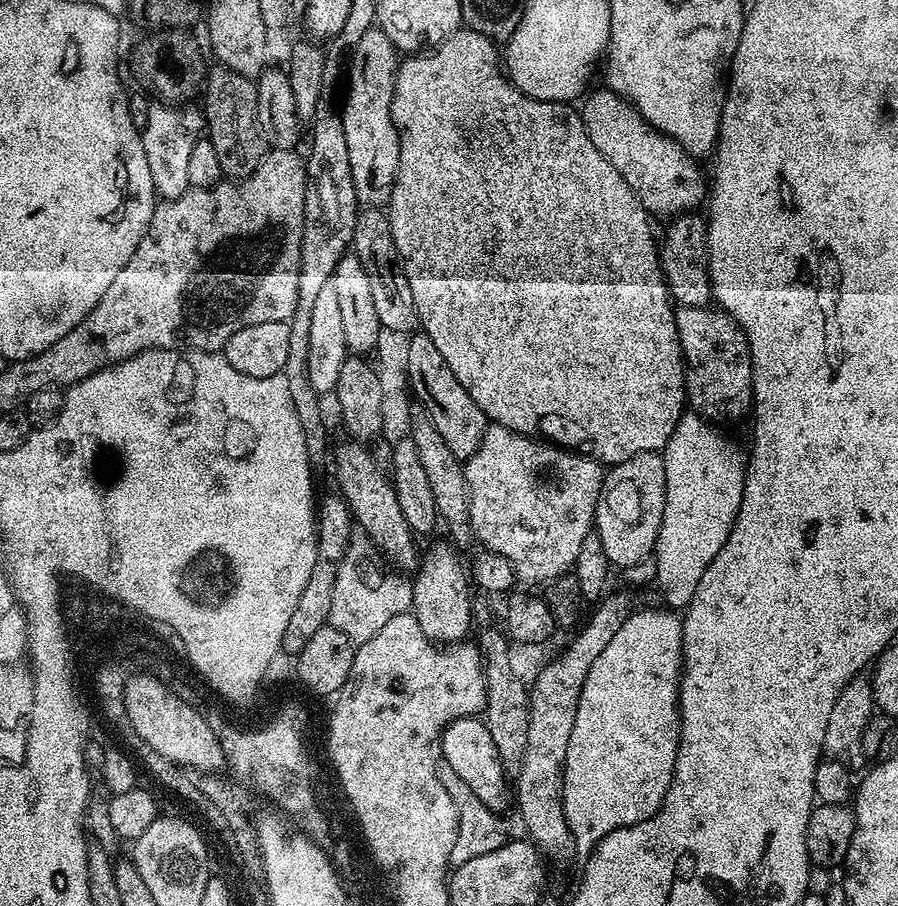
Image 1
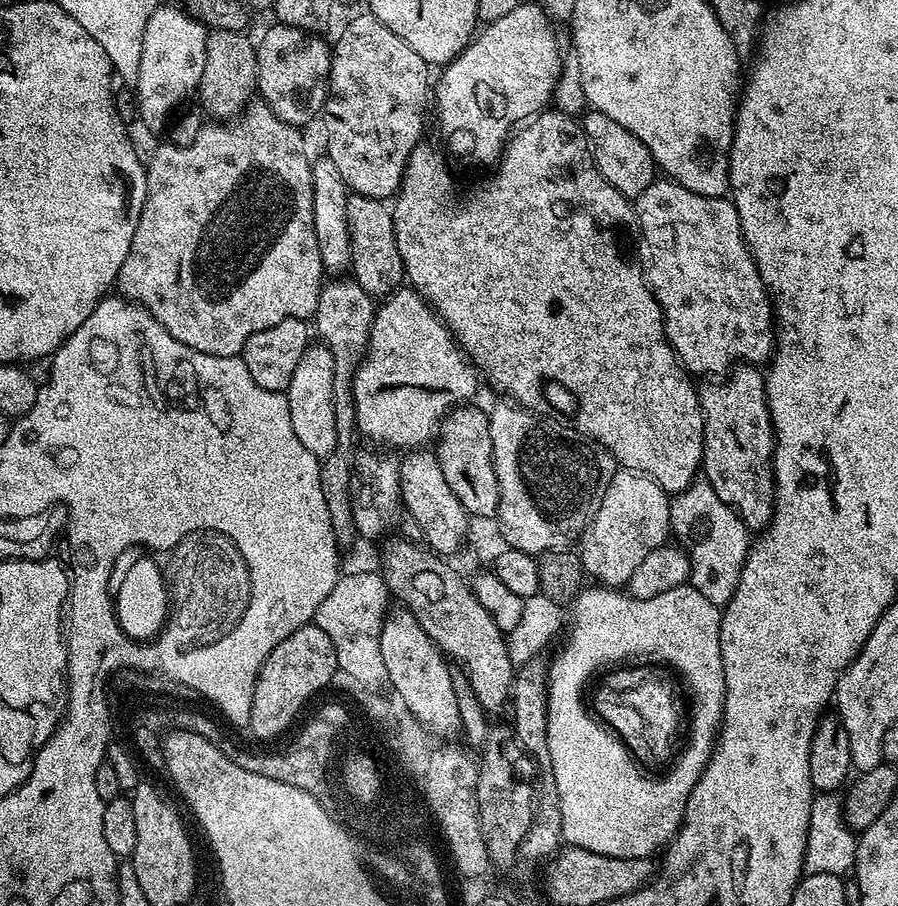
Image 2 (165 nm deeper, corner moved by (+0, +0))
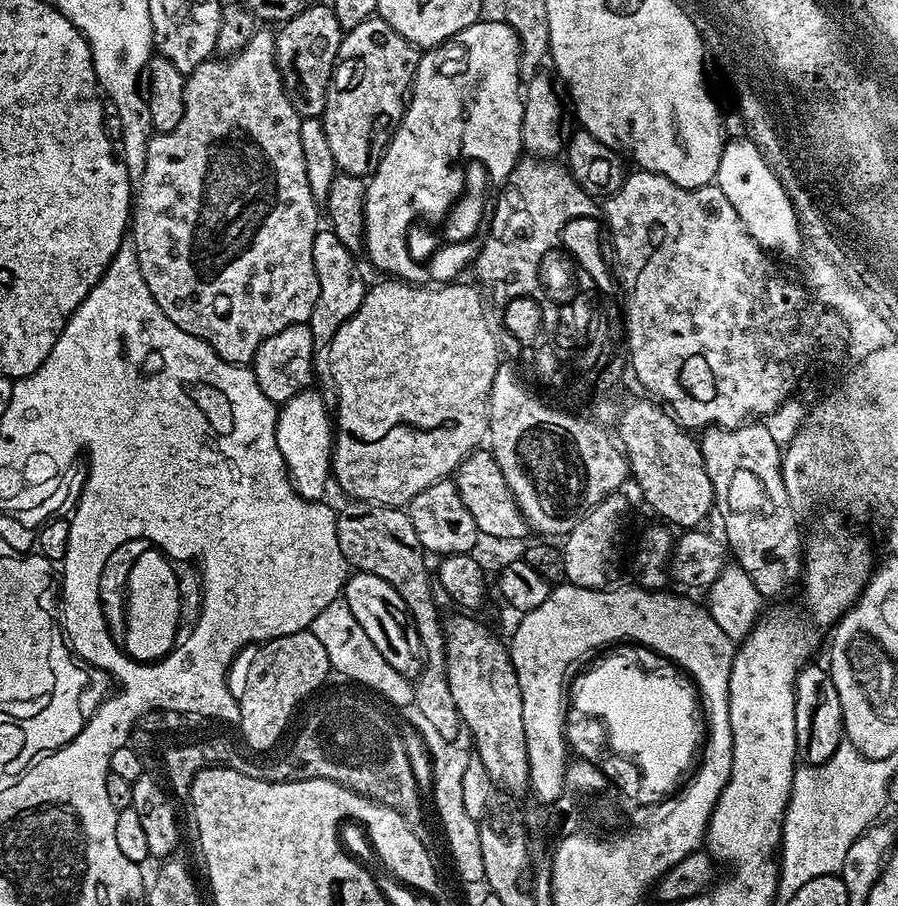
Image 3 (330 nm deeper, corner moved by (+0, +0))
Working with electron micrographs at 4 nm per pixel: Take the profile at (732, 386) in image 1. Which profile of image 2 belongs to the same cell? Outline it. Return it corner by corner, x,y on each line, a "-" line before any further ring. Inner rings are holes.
736,366
731,369
729,378
725,384
708,384
705,388
699,389
700,409
704,419
704,463
702,465
703,479
707,480
708,485
736,511
736,515
744,521
744,527
749,530
763,530
767,528
768,523
772,520
772,506
776,498
776,482
772,479
772,454
776,451
776,433
772,430
772,419
768,409
768,389
766,387
765,377
760,372
761,369
756,366

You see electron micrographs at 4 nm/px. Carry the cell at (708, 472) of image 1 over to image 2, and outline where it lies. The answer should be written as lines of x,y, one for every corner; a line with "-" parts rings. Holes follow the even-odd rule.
700,478
671,501
670,532
680,539
677,540
679,547
684,549
690,561
692,587
697,588
711,604
727,604
748,557
750,532
744,527
744,521
730,505
718,498
718,494
714,494
707,480

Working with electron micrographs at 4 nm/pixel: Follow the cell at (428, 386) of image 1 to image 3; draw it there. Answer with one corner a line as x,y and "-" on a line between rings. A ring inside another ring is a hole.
477,450
456,467
454,479
458,486
458,494
462,494
462,502
466,502
466,510
470,510
470,518
474,518
477,533
493,536
496,540
520,540
530,532
528,519
520,513
518,502
506,486
506,478
502,478
502,470
498,470
498,462
491,451

